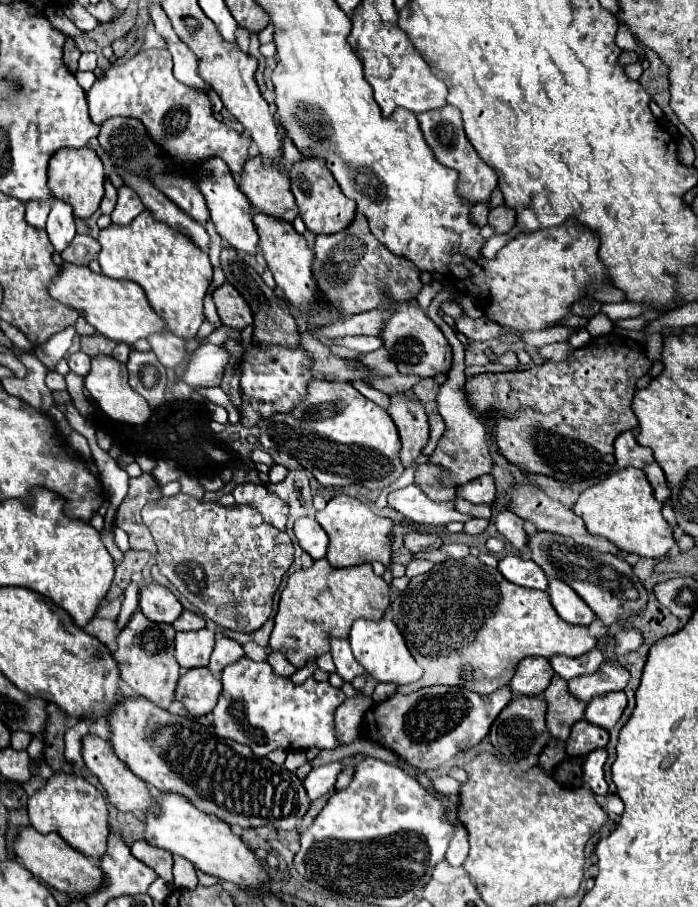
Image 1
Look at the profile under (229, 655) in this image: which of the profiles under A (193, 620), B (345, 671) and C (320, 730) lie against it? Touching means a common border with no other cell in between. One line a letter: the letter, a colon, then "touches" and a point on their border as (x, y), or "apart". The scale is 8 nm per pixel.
A: apart
B: apart
C: touches (230, 664)

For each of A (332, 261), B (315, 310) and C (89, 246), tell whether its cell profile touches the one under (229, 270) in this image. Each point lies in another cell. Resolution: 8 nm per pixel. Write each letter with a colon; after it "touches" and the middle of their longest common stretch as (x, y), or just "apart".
A: apart
B: touches (284, 297)
C: apart

